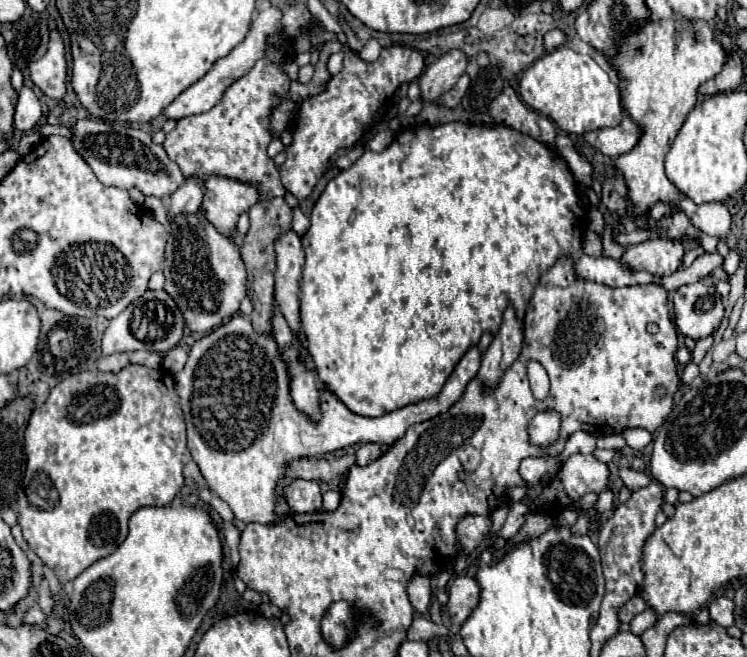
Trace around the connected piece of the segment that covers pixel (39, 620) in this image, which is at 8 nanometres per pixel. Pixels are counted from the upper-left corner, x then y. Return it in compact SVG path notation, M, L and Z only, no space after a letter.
M33 607L33 609L29 609L27 613L25 613L25 617L23 617L23 621L25 623L35 623L35 625L39 625L39 627L43 627L45 629L45 615L43 615L43 611L39 609L39 607Z

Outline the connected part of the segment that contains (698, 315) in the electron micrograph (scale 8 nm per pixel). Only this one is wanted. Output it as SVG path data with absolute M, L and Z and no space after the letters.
M703 281L679 287L673 297L673 307L679 331L695 341L711 335L723 319L721 295Z

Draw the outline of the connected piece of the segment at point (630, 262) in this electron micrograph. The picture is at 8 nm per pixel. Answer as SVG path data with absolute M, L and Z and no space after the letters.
M649 239L639 245L631 245L621 255L619 263L631 271L649 271L657 277L667 277L675 273L681 265L687 241L663 241Z

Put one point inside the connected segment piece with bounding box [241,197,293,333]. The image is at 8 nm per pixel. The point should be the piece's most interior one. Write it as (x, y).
(268, 218)

